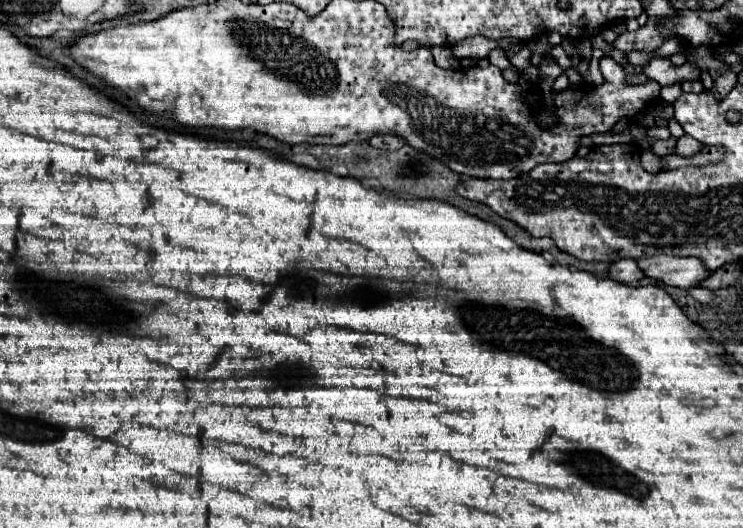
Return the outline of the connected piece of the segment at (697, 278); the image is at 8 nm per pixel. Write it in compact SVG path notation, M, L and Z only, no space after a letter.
M643 256L637 260L647 278L659 280L667 286L693 288L709 274L701 260L679 256Z

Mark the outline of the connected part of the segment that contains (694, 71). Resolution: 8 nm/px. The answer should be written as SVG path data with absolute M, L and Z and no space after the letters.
M653 56L645 66L643 74L661 86L669 86L675 82L685 82L685 80L699 80L699 68L693 64L683 64L683 66L673 66L669 58L659 58Z

